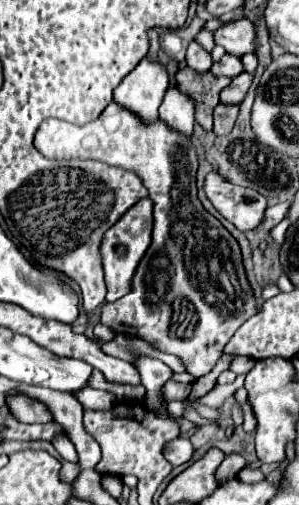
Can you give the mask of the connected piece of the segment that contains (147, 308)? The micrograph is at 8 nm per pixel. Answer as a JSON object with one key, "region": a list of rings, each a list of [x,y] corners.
{"region":[[[111,102],[97,120],[85,126],[73,126],[53,118],[45,120],[35,134],[35,148],[51,160],[99,160],[139,174],[143,186],[149,190],[149,198],[153,200],[153,240],[135,270],[131,292],[115,302],[105,302],[101,306],[101,322],[117,334],[139,336],[149,344],[157,344],[161,352],[179,356],[187,372],[197,378],[207,374],[219,360],[223,344],[227,344],[235,330],[257,312],[257,304],[245,278],[237,240],[201,206],[197,198],[195,146],[185,142],[183,136],[171,132],[161,120],[145,126],[129,110]]]}

